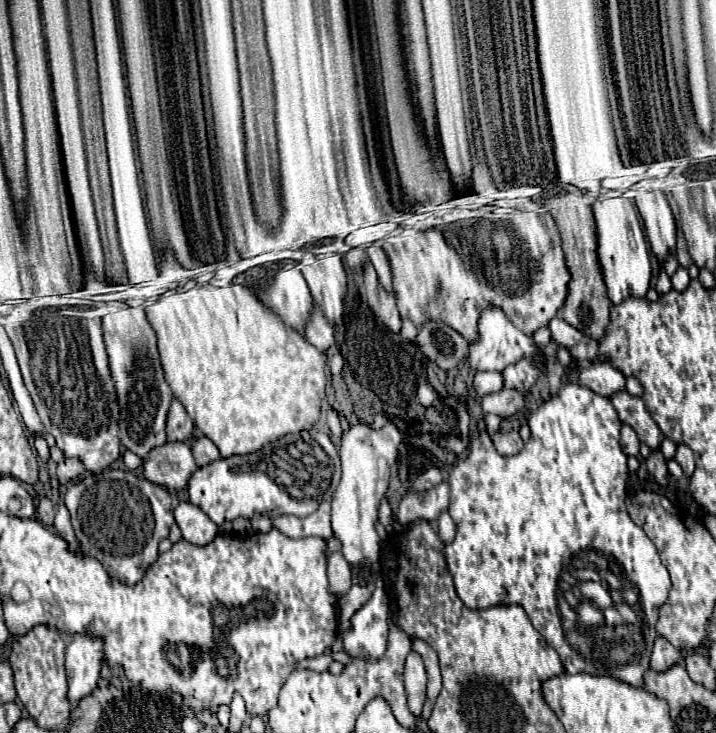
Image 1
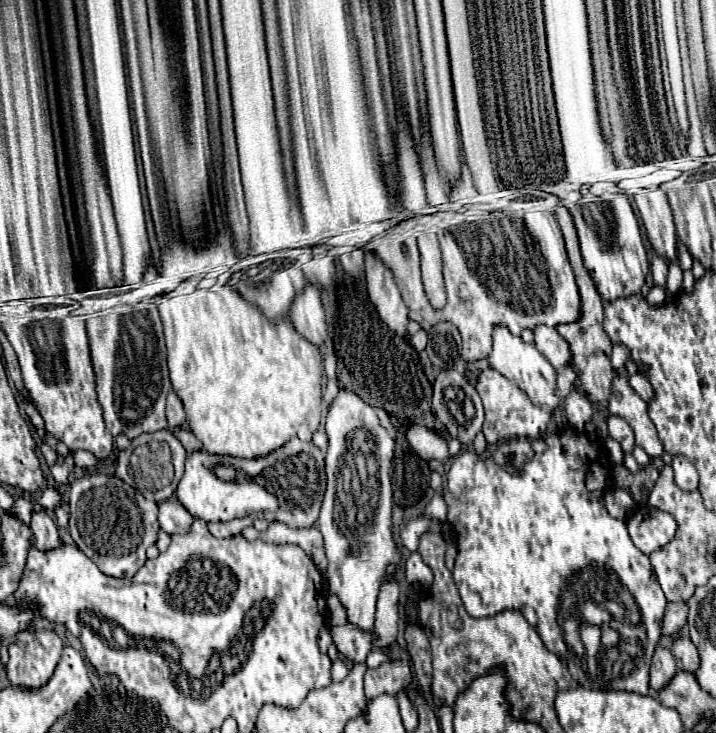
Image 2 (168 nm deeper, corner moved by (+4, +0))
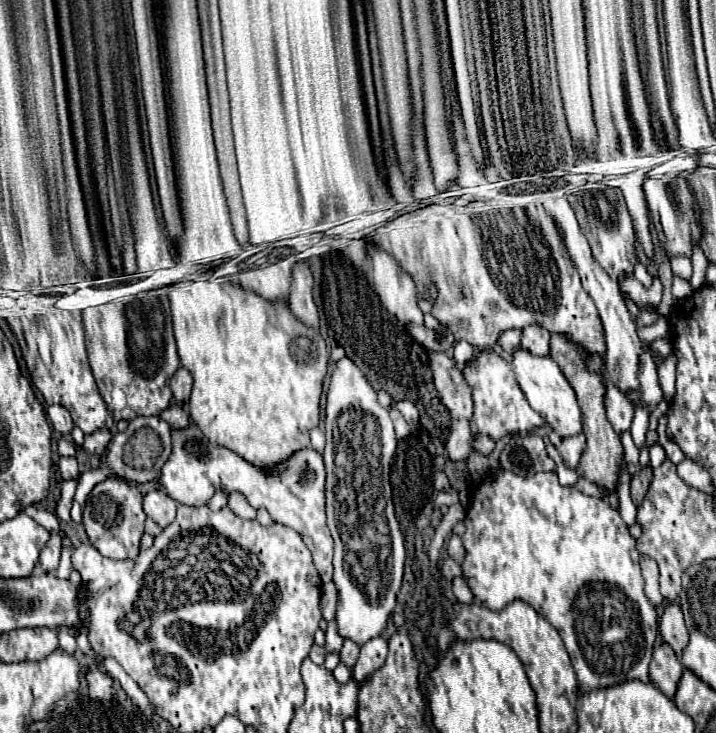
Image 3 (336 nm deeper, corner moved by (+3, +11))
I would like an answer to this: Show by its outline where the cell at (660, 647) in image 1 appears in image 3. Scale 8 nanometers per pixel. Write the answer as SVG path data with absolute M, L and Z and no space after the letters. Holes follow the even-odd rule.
M662 643L654 649L652 661L650 661L650 681L652 685L658 685L666 697L674 697L674 689L678 687L678 677L682 677L682 663L670 649L670 645Z

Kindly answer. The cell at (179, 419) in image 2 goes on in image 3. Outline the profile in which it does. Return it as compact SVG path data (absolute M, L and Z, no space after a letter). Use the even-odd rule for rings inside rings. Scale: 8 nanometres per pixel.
M180 367L174 373L174 377L170 379L170 389L172 389L172 395L174 395L176 403L184 405L188 401L190 391L192 391L192 377L190 377L190 373L184 367Z

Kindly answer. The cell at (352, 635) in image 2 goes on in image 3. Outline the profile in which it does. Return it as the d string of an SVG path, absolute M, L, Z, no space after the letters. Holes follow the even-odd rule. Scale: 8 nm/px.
M346 639L344 641L344 647L340 651L340 659L342 659L342 663L346 663L348 669L352 669L354 663L358 661L358 653L360 653L360 645L354 643L352 639Z

